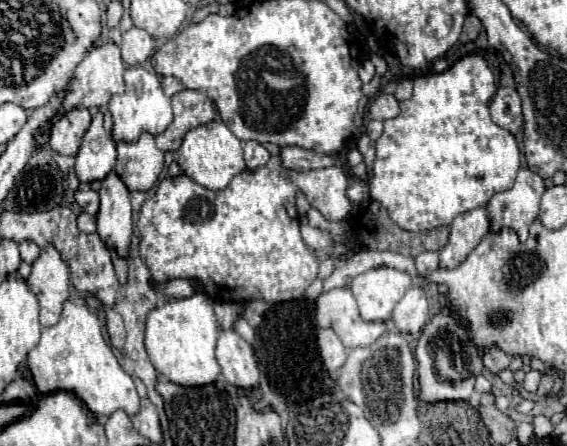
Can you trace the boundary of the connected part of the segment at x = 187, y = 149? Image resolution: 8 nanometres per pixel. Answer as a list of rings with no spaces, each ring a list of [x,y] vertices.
[[[210,121],[206,125],[200,125],[186,133],[182,147],[174,153],[174,161],[182,167],[182,171],[194,179],[196,183],[220,191],[224,189],[234,175],[242,173],[246,169],[244,157],[242,157],[242,141],[234,137],[234,133],[222,123],[222,121]]]

